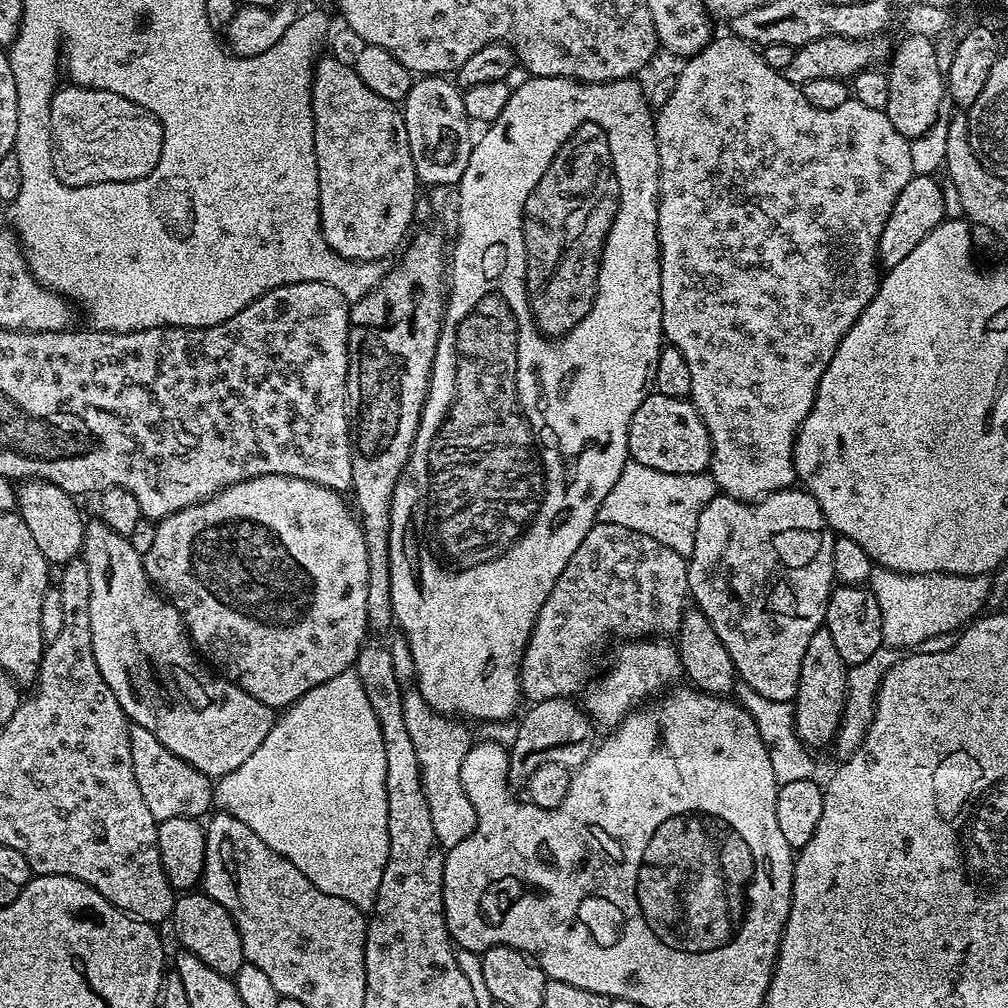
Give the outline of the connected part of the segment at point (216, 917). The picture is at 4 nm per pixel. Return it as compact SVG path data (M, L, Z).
M188 890L177 895L176 904L172 908L170 925L180 939L179 947L185 952L194 954L206 962L218 974L232 978L236 971L246 963L242 950L242 938L238 934L238 926L234 918L214 898L204 895L200 890Z

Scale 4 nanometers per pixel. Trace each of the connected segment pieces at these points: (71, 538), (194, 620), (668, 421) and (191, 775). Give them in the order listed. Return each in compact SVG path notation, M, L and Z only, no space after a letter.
M25 479L23 483L16 488L16 508L22 522L26 522L26 530L30 530L30 535L34 537L38 550L42 550L44 557L48 559L49 565L66 565L71 560L77 559L81 555L84 546L84 525L85 517L80 517L80 512L76 509L77 501L66 490L54 486L45 480Z
M266 474L226 486L222 491L214 493L209 500L178 510L159 521L156 524L154 542L142 559L149 580L167 597L184 620L184 627L188 630L195 651L224 679L237 684L246 694L250 694L258 702L266 702L266 706L271 708L283 710L302 698L302 694L314 690L314 686L330 682L330 678L349 671L355 665L356 656L365 643L364 632L369 631L366 614L368 571L366 542L362 538L360 521L341 493L333 488L318 486L318 482L306 482L304 478L290 478L282 474Z
M649 394L630 418L628 454L642 466L654 466L666 474L698 474L709 471L712 443L691 399Z
M132 724L128 733L134 778L138 782L138 790L142 790L142 798L150 814L154 814L157 822L170 818L200 818L208 807L213 807L214 784L209 776L190 766L190 762L178 758L178 754L166 750L166 746L162 746L150 730Z

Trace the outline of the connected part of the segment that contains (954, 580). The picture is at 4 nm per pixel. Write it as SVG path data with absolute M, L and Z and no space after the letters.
M876 566L866 587L874 594L882 613L885 645L895 650L916 650L930 638L959 633L977 619L988 603L990 580L987 575L955 576L945 572L902 574Z

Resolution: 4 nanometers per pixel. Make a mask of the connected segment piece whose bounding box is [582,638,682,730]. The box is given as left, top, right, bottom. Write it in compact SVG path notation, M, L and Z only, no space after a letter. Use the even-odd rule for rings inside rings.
M645 638L629 639L619 646L621 648L616 652L616 661L609 666L608 673L592 685L589 683L588 693L582 699L584 711L599 727L601 724L606 728L604 730L615 729L628 717L629 712L679 685L682 680L680 653L676 651L675 643L664 638Z

